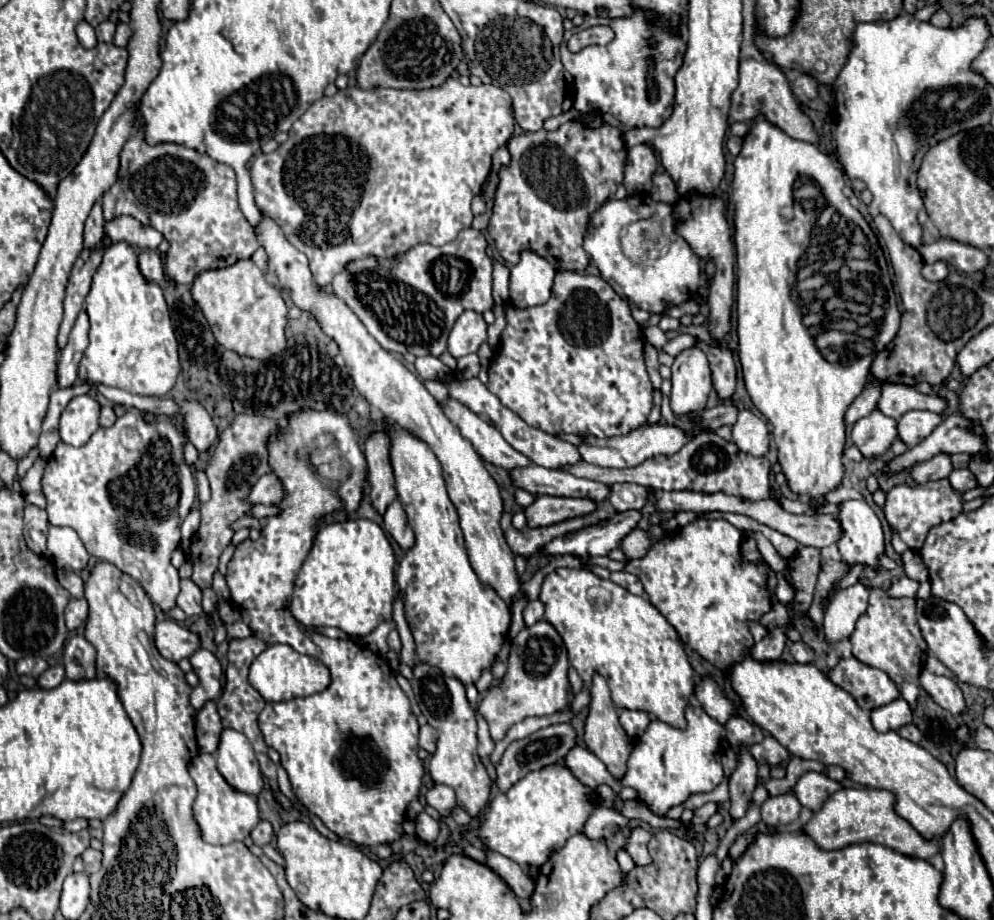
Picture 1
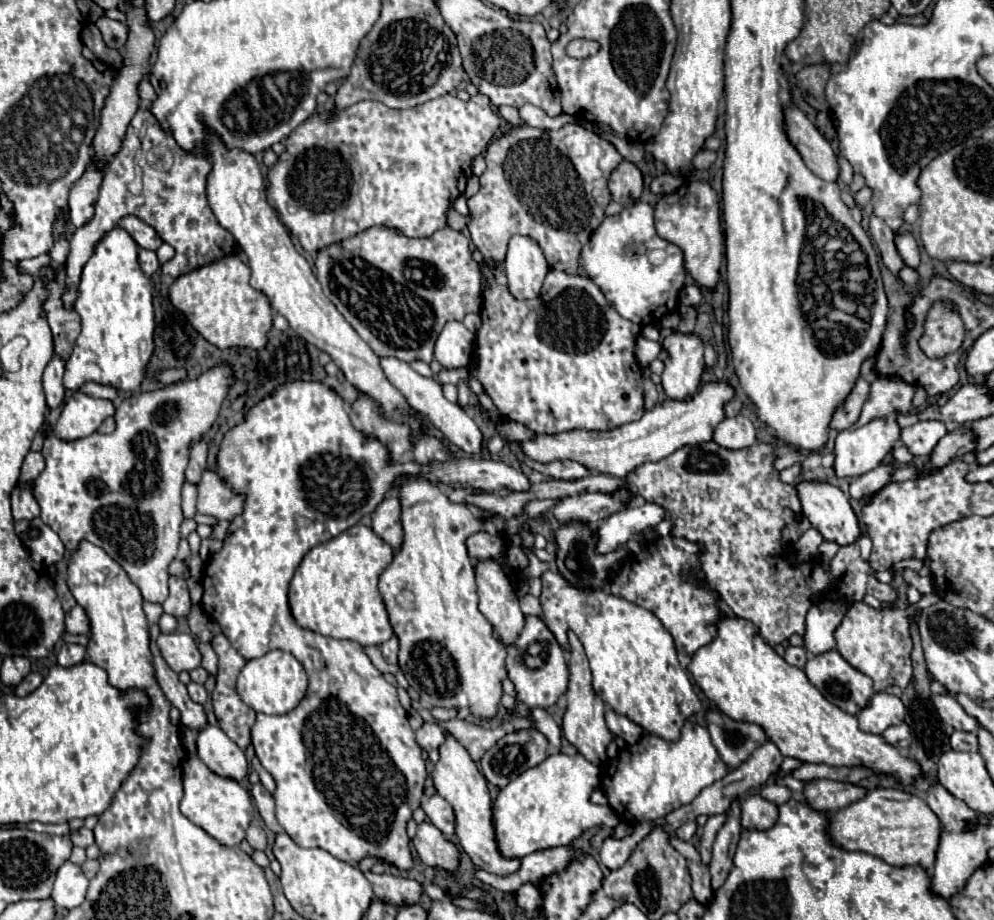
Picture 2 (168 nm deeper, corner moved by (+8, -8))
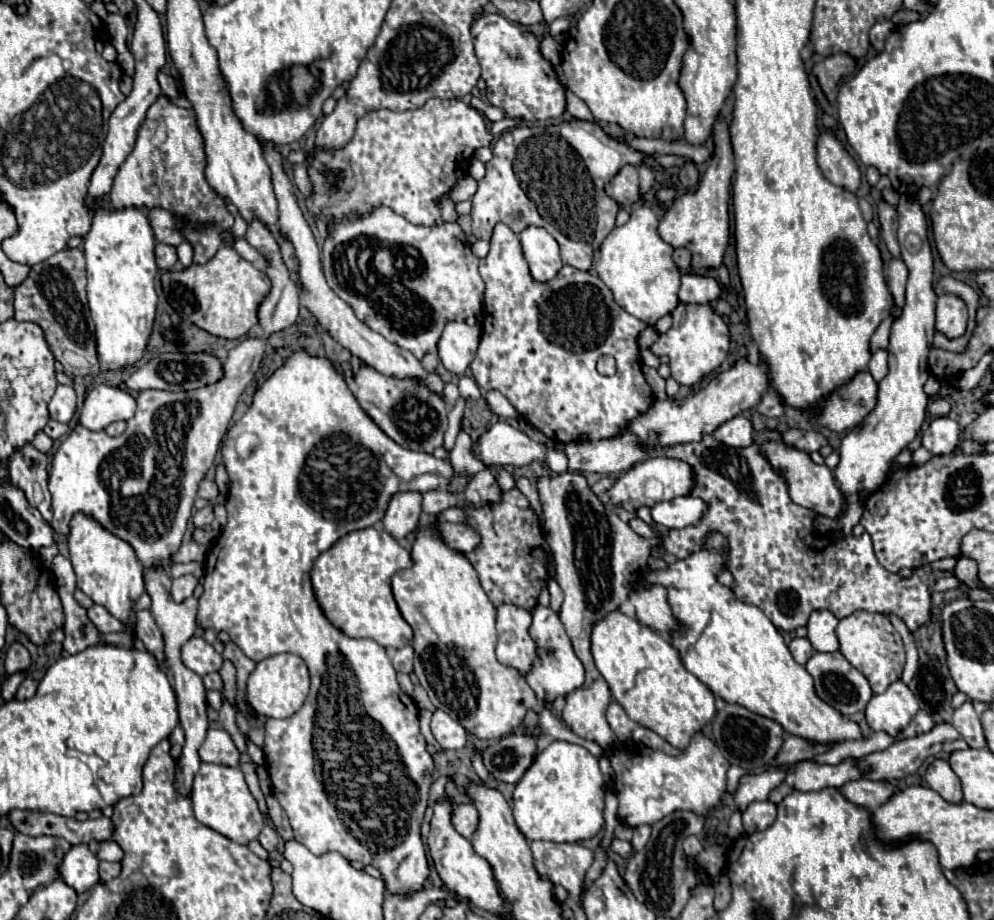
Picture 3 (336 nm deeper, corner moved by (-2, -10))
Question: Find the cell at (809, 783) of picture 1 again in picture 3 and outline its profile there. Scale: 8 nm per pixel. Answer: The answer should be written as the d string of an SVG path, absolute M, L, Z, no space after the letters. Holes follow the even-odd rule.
M861 778L861 780L853 780L847 782L841 788L843 796L847 800L851 800L857 806L865 806L871 812L877 810L879 806L883 806L893 794L899 792L899 788L891 782L885 780L869 780L869 778Z

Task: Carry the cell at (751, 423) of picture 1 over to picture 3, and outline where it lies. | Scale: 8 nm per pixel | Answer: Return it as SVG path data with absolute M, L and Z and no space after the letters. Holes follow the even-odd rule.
M739 414L739 416L723 422L713 432L713 438L723 442L723 444L727 444L727 446L743 448L743 446L753 444L753 426L751 426L751 422L743 414Z

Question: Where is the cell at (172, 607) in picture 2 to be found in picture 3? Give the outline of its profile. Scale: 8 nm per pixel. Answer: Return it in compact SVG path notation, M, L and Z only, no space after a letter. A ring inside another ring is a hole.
M185 574L185 576L173 580L173 592L171 594L177 602L183 602L185 598L193 596L195 586L197 586L197 578L193 574Z

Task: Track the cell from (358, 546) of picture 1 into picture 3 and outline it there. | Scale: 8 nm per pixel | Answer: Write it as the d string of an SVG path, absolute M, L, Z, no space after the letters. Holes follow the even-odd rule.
M363 528L363 530L345 534L329 550L325 550L313 566L311 580L313 580L313 590L317 594L317 600L323 606L327 618L337 628L341 628L347 636L371 638L383 648L389 648L389 646L401 648L401 646L407 646L409 642L413 642L413 628L403 620L403 616L397 608L397 602L393 600L391 576L397 570L411 568L411 566L413 566L413 560L411 560L409 550L405 550L391 534L387 534L385 530L377 530L377 528Z

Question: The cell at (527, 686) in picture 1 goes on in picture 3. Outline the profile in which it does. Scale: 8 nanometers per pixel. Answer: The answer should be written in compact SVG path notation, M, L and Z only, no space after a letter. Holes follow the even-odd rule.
M537 606L533 610L533 624L531 624L531 636L537 640L537 662L533 664L533 670L527 674L527 684L533 688L535 696L541 702L551 702L557 696L565 696L569 692L573 692L575 688L581 686L581 682L585 680L585 672L583 672L583 664L581 660L575 656L571 640L559 620L559 614L553 612L551 608L545 606Z

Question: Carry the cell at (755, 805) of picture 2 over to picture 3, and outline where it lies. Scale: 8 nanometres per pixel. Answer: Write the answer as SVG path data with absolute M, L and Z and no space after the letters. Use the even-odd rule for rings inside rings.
M769 800L751 802L743 810L743 826L745 826L745 832L751 834L753 830L765 830L767 826L773 824L775 814L777 814L777 806L773 802L769 802Z

